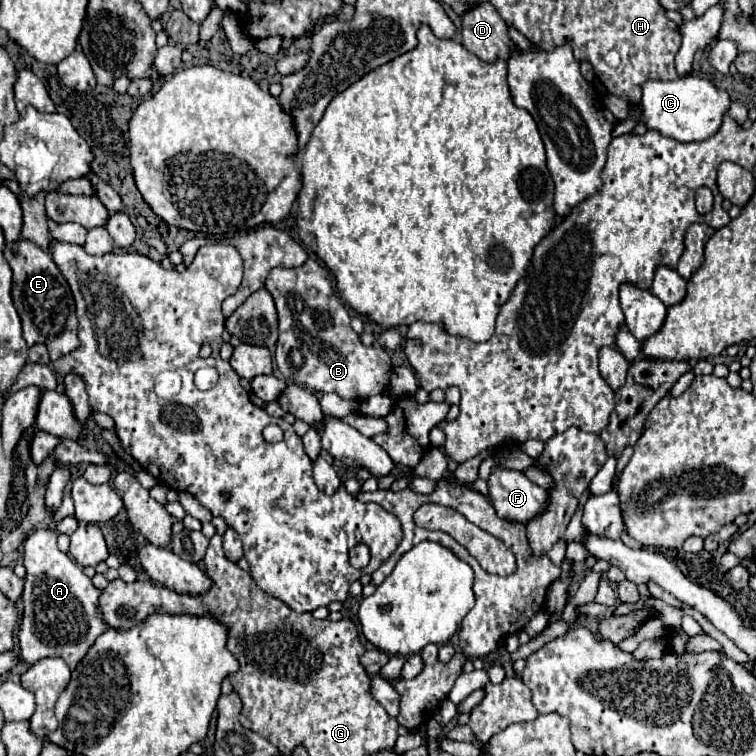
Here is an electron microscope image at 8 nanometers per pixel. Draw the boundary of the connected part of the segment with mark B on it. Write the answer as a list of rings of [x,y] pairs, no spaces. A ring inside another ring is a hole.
[[[308,259],[302,267],[294,269],[284,269],[284,267],[274,267],[266,279],[266,289],[274,297],[276,309],[278,309],[278,319],[280,319],[280,337],[276,343],[276,363],[280,373],[294,381],[296,385],[308,387],[316,393],[338,393],[340,397],[348,401],[366,401],[372,395],[380,395],[388,389],[390,385],[390,357],[382,347],[366,347],[360,337],[354,333],[350,327],[350,315],[346,307],[338,301],[332,289],[332,279],[328,269],[322,269],[314,259]],[[316,287],[318,295],[310,297],[308,289]]]

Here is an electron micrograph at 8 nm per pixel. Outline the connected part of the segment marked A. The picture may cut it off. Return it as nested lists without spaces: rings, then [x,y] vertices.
[[[36,529],[24,541],[26,579],[22,593],[24,611],[18,627],[20,659],[32,665],[42,657],[60,657],[70,669],[76,669],[108,625],[98,607],[102,589],[94,587],[82,567],[56,547],[56,537],[52,529]]]

